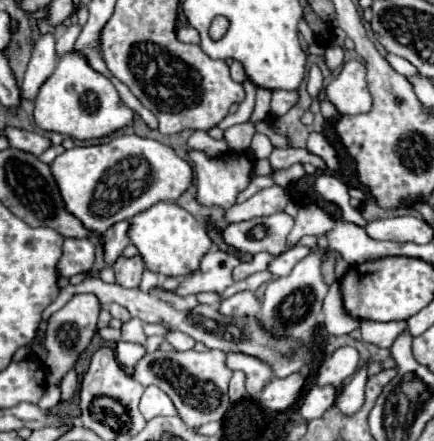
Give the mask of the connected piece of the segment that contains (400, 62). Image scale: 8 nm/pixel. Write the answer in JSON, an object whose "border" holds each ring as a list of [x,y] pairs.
{"border":[[[386,54],[384,56],[386,58],[386,62],[398,72],[398,74],[402,74],[402,76],[412,76],[412,74],[418,74],[416,72],[416,68],[408,62],[408,60],[404,60],[404,58],[400,58],[400,56],[394,56],[394,54]]]}

